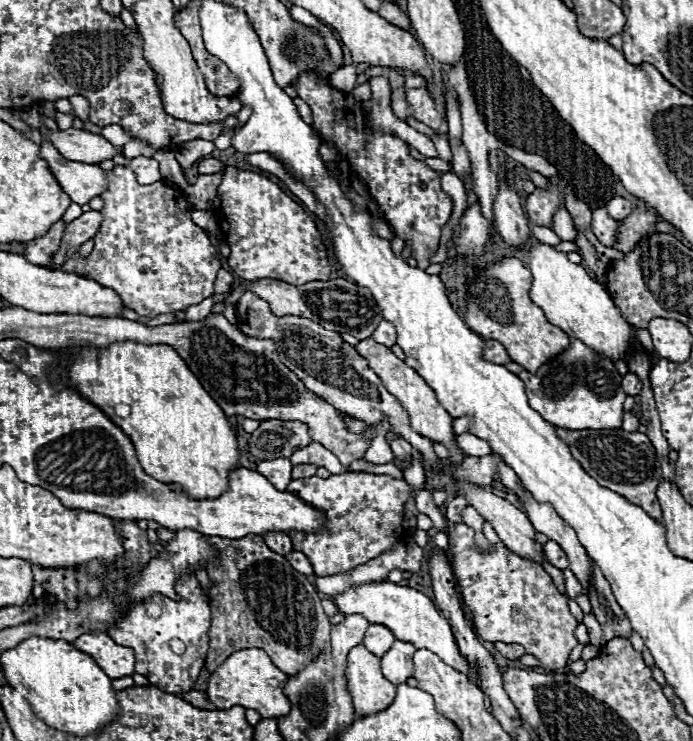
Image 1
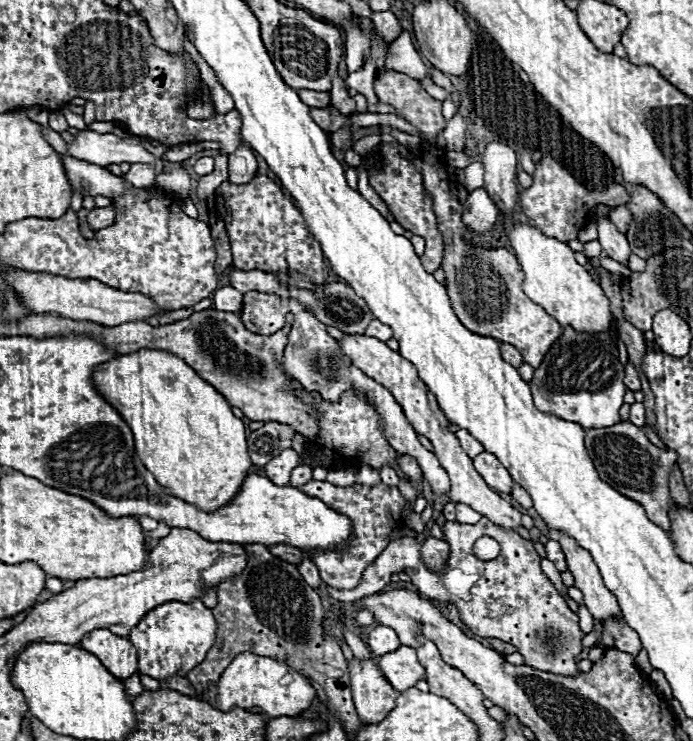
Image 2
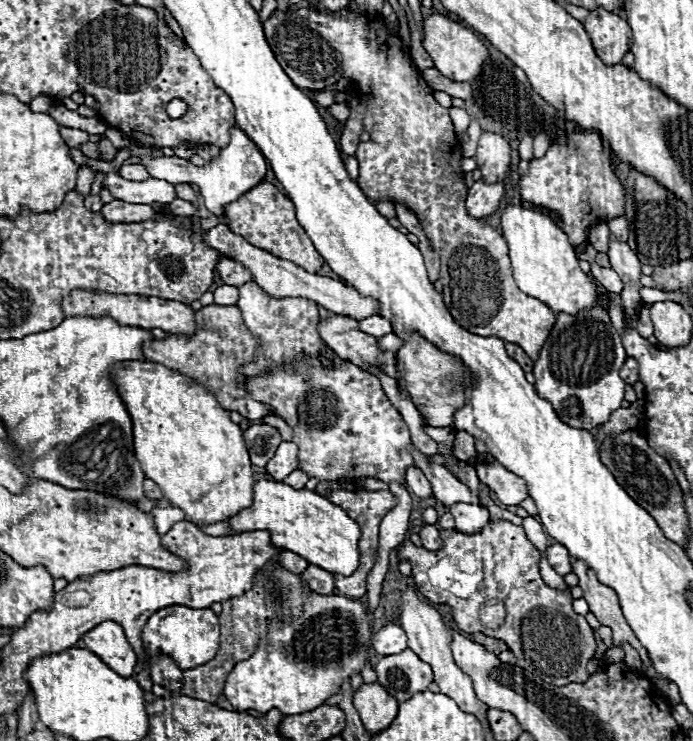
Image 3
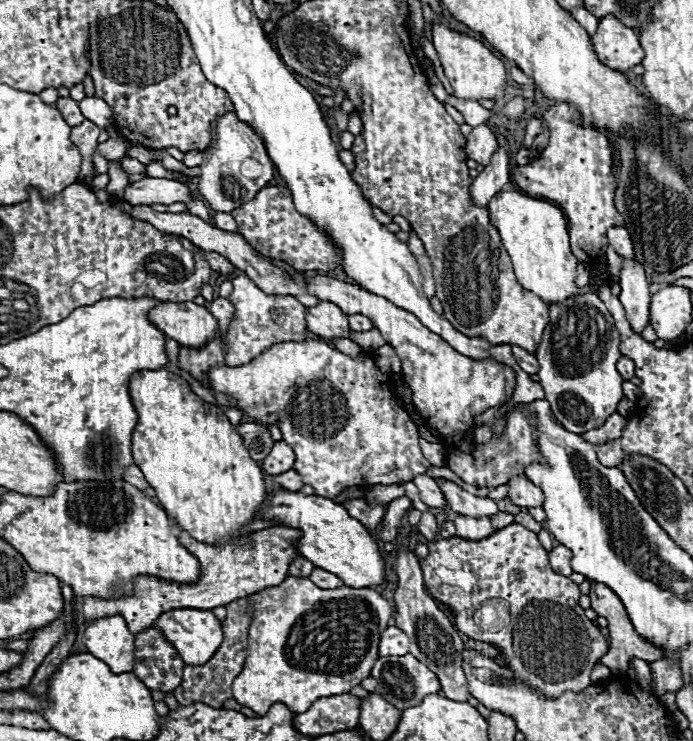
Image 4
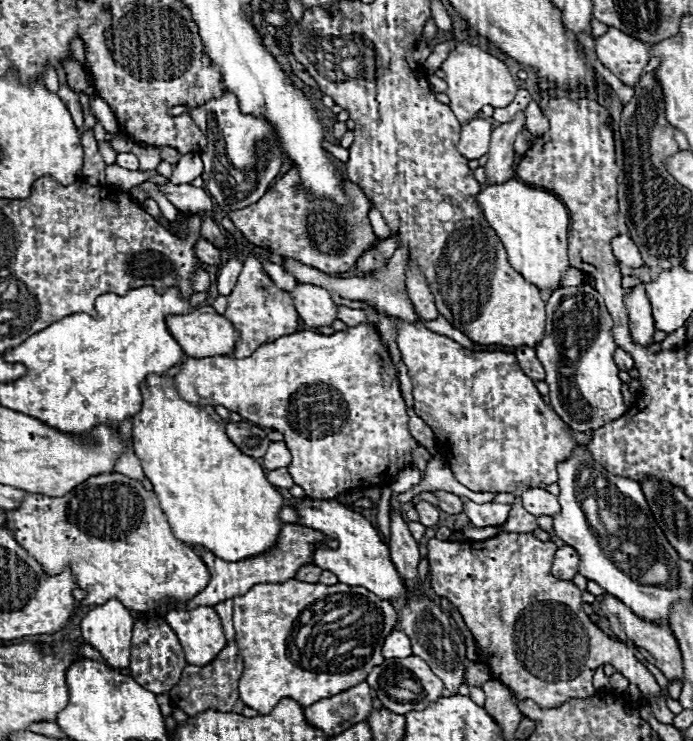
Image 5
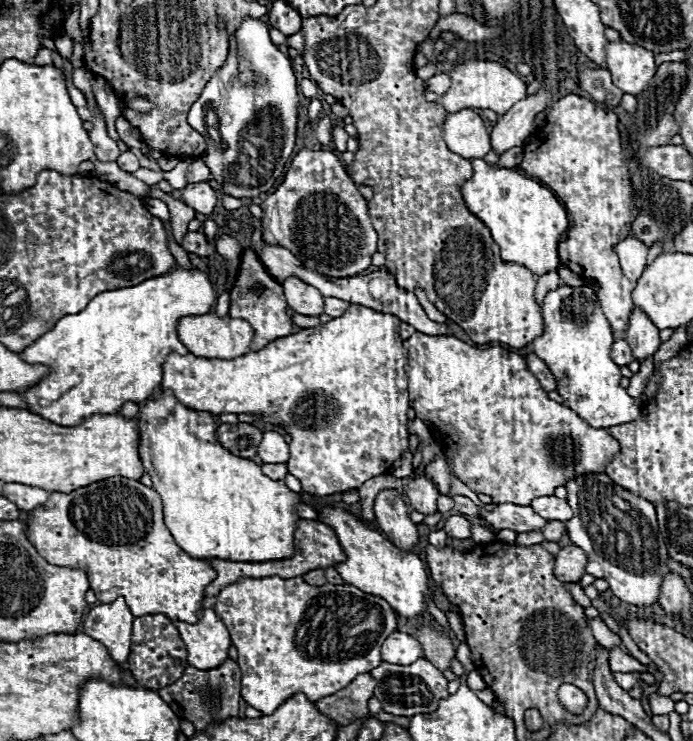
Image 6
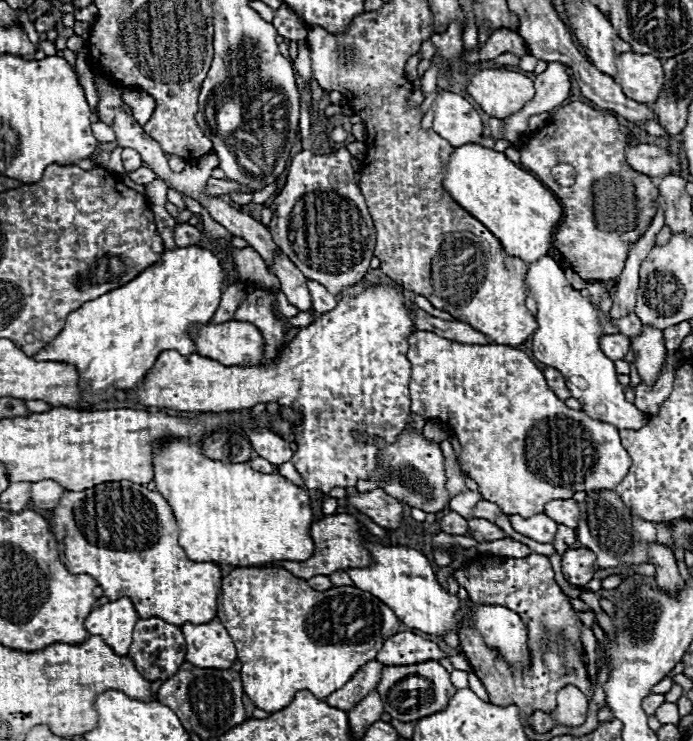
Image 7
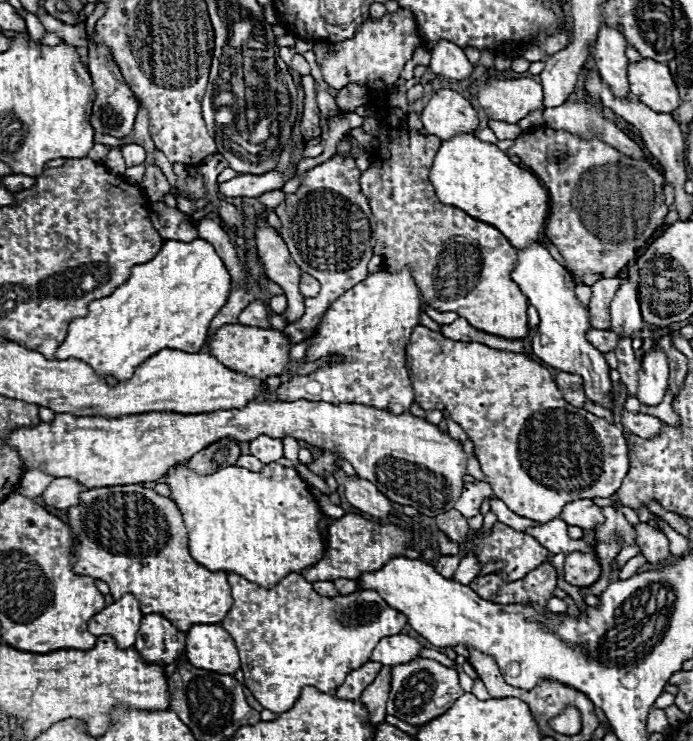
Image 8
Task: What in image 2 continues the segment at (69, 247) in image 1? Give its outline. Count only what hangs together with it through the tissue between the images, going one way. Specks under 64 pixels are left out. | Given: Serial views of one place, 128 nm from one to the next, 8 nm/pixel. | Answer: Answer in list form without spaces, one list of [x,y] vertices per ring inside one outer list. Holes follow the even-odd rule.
[[[108,206],[108,208],[92,208],[86,216],[86,224],[90,226],[90,230],[102,230],[106,226],[110,226],[114,222],[114,206]]]

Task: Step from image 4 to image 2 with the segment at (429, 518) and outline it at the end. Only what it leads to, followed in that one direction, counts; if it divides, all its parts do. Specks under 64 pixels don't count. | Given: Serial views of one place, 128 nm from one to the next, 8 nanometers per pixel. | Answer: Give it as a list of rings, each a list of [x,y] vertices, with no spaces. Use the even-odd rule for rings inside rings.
[[[432,536],[424,540],[424,544],[422,544],[422,560],[434,574],[442,574],[448,556],[450,556],[450,548],[448,548],[448,544],[444,540],[436,540]]]

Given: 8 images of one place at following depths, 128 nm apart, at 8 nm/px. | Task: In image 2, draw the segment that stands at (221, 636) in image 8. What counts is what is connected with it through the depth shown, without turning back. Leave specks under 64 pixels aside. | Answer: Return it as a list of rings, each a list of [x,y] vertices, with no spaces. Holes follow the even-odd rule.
[[[200,600],[190,604],[182,602],[164,602],[152,608],[126,636],[138,650],[138,672],[160,682],[166,682],[170,676],[186,676],[192,672],[214,644],[216,620],[212,610],[206,608]]]

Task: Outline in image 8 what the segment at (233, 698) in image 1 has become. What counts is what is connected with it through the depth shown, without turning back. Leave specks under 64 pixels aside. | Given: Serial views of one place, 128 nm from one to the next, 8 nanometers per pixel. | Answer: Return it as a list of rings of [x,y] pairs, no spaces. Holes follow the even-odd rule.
[[[234,572],[228,574],[228,582],[232,586],[234,604],[220,624],[236,642],[236,648],[240,652],[240,668],[244,672],[244,684],[254,694],[254,698],[274,714],[288,712],[298,700],[304,686],[314,686],[320,692],[332,694],[354,668],[360,668],[370,660],[378,640],[400,634],[408,624],[406,616],[402,616],[402,612],[398,612],[396,608],[390,608],[378,596],[378,592],[356,590],[346,596],[338,594],[326,598],[314,592],[312,584],[294,572],[284,576],[272,588],[262,588]]]

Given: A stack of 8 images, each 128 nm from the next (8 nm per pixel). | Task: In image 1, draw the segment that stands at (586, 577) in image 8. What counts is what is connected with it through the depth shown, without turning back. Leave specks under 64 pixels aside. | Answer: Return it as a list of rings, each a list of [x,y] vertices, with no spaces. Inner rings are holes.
[[[548,540],[548,542],[544,544],[544,554],[546,554],[548,562],[550,562],[552,566],[556,566],[558,570],[566,570],[566,568],[568,568],[568,556],[566,556],[566,552],[564,552],[556,542]]]

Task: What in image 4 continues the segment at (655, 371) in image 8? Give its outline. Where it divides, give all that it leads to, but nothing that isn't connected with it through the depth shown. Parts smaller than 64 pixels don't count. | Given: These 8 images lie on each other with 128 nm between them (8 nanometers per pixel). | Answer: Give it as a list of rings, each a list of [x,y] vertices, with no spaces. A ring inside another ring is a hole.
[[[624,258],[624,266],[620,270],[620,302],[624,306],[626,318],[634,332],[640,332],[648,324],[650,312],[650,290],[648,290],[648,276],[636,260]]]

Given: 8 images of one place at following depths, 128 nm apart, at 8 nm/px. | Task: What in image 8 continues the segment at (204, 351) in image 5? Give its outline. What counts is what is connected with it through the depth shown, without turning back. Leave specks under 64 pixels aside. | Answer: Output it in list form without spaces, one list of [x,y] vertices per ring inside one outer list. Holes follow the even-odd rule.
[[[224,324],[210,336],[206,346],[208,346],[208,352],[214,358],[222,360],[222,364],[226,364],[228,368],[234,368],[236,372],[246,372],[246,376],[254,376],[260,380],[282,374],[286,366],[288,366],[288,372],[292,372],[292,374],[306,374],[306,372],[314,372],[314,368],[318,368],[322,364],[322,362],[314,362],[314,364],[288,362],[290,344],[286,344],[286,336],[282,336],[282,332],[278,332],[278,330],[264,330],[258,326]]]

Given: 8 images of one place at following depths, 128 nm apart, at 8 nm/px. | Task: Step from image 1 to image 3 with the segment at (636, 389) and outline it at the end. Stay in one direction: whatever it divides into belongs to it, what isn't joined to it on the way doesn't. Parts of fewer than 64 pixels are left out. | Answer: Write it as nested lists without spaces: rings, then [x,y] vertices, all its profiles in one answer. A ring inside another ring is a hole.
[[[626,358],[624,366],[622,366],[622,370],[620,370],[620,376],[622,376],[622,380],[624,380],[626,384],[638,382],[638,380],[640,380],[640,378],[638,378],[638,362],[636,362],[634,358]]]

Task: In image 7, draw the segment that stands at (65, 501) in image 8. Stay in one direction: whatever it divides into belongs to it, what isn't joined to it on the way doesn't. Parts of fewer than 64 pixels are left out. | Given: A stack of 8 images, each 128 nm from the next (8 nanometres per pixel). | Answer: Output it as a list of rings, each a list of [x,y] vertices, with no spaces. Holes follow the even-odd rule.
[[[52,480],[30,484],[30,504],[44,510],[52,510],[54,504],[58,504],[62,494],[64,494],[64,488],[60,484],[54,484]]]

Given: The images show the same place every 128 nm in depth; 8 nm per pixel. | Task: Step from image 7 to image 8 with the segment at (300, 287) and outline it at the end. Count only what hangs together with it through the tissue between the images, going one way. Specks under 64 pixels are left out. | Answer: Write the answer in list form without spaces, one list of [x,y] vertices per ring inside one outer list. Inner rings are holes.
[[[262,220],[256,222],[256,248],[264,262],[266,276],[274,284],[278,284],[288,298],[288,308],[284,312],[284,318],[288,322],[298,320],[304,312],[304,298],[298,290],[302,270],[290,258],[284,240],[276,234],[272,226],[268,226]]]

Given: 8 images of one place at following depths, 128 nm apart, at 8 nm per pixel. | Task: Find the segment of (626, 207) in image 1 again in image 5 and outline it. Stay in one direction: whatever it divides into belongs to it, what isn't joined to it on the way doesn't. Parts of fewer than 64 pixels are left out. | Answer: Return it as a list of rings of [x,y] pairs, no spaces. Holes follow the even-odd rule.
[[[618,234],[616,238],[612,238],[612,250],[614,250],[614,256],[624,266],[630,266],[630,268],[640,268],[642,266],[640,252],[638,252],[636,244],[630,240],[628,234]]]

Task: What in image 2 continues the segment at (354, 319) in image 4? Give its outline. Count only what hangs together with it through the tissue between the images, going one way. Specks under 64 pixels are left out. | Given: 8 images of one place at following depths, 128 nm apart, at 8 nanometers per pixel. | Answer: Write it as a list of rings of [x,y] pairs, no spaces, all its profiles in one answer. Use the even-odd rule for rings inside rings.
[[[372,320],[370,326],[366,328],[366,336],[378,338],[378,340],[382,340],[382,342],[388,342],[388,340],[394,336],[394,332],[392,332],[390,326],[386,326],[386,324],[378,322],[378,320]]]

